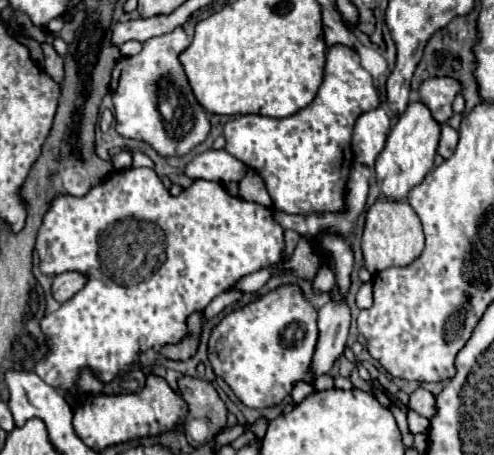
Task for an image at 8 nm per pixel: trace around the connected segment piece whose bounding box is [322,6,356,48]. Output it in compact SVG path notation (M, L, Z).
M322 6L322 30L326 44L346 44L352 48L356 44L352 32L340 20L336 20L336 16L328 10L328 6Z

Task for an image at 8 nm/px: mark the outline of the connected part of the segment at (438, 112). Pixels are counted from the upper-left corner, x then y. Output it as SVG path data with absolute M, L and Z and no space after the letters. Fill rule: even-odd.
M430 78L420 86L420 102L430 110L438 124L452 116L452 100L460 92L460 84L452 78Z

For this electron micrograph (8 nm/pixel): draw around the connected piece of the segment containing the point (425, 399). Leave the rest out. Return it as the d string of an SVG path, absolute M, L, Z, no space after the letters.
M418 388L414 394L410 394L408 406L412 410L416 410L420 416L426 416L426 418L436 416L436 398L432 392L428 392L424 388Z

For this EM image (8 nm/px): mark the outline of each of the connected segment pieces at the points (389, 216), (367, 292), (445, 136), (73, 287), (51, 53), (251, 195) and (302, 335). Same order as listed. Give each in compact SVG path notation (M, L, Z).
M384 198L376 200L376 204L366 214L362 234L362 254L366 270L370 274L376 274L392 266L408 266L422 254L422 250L424 250L424 232L420 218L412 210L412 206L406 200L400 202L386 202Z
M364 282L358 290L358 296L356 296L356 304L358 308L370 308L372 306L372 282Z
M448 124L442 126L442 134L440 134L440 146L438 146L438 154L442 158L448 158L452 156L454 148L458 144L458 132L454 128L450 128Z
M64 272L58 274L52 282L52 296L56 302L66 302L70 300L82 286L86 284L86 276L78 274L78 272Z
M42 44L42 50L44 50L44 72L54 80L54 82L62 82L62 76L64 76L64 60L62 56L56 54L56 50L50 46L50 44Z
M248 170L246 176L240 180L240 196L248 202L258 202L262 206L272 206L272 200L268 196L264 180L254 170Z
M282 286L234 310L214 328L208 342L208 360L214 374L224 378L250 408L280 404L298 382L314 384L316 380L310 370L318 342L316 318L316 308L302 296L298 286Z

